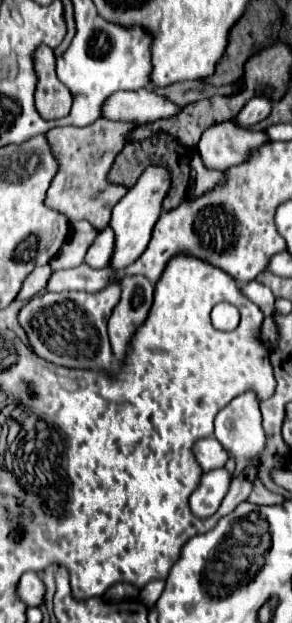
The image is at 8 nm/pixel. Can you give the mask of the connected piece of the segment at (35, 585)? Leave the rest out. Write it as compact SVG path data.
M25 573L17 583L17 597L27 607L39 607L43 603L43 595L45 595L45 587L37 573Z

